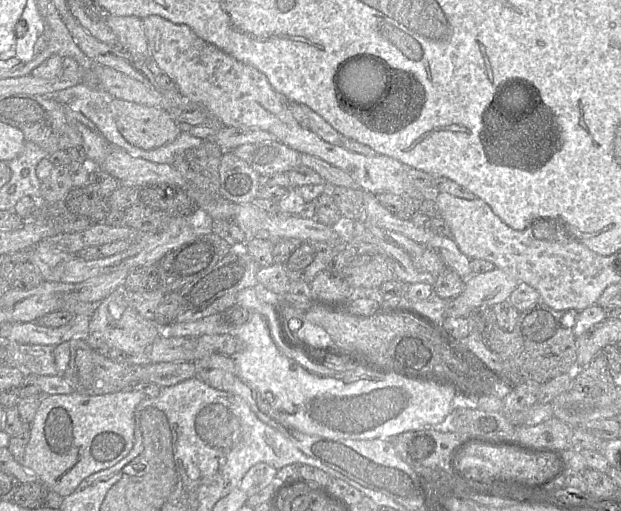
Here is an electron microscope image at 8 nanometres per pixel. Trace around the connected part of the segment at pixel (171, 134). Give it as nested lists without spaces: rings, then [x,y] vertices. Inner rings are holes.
[[[114,98],[111,112],[124,139],[143,150],[171,143],[181,132],[171,114],[161,108]]]

